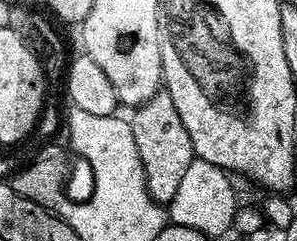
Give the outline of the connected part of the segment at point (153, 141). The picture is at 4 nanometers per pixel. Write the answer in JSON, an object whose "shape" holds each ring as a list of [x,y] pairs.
{"shape":[[[160,88],[144,103],[137,105],[130,114],[134,144],[138,144],[138,160],[142,160],[142,172],[146,176],[146,188],[154,201],[167,204],[174,200],[178,193],[182,175],[190,168],[193,160],[190,132],[186,132],[182,120],[178,116],[178,108],[174,108],[174,100],[170,100],[167,90]]]}

